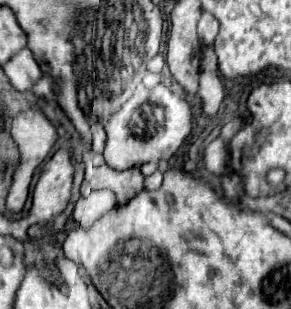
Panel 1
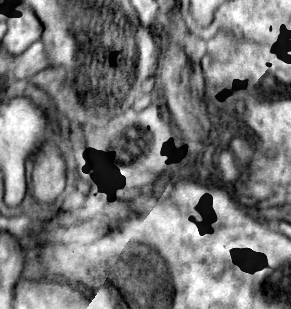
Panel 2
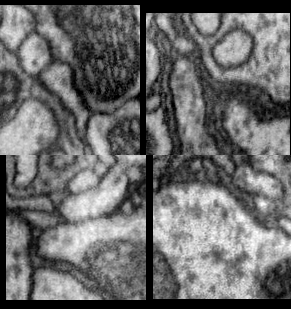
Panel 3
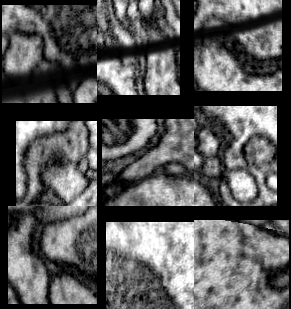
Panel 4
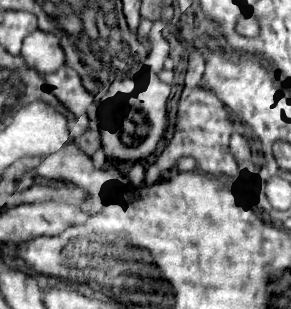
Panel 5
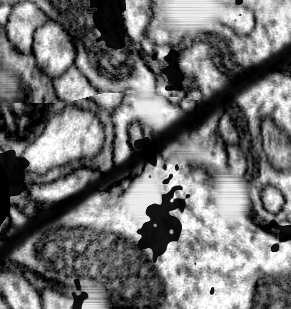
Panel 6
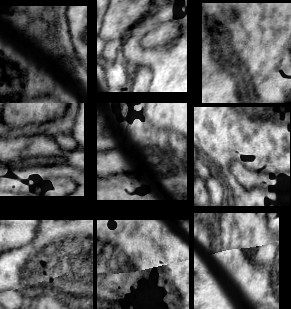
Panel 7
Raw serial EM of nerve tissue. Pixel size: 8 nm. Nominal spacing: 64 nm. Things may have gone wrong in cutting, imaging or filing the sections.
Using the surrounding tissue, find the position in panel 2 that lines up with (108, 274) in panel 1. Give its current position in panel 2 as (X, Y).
(123, 271)

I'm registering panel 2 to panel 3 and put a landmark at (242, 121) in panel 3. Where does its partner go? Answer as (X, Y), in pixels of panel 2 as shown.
(252, 102)

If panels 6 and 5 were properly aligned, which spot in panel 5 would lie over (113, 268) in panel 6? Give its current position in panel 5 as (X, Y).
(123, 273)

